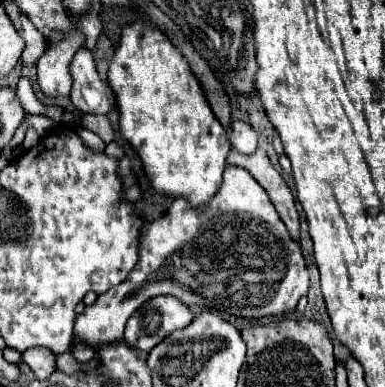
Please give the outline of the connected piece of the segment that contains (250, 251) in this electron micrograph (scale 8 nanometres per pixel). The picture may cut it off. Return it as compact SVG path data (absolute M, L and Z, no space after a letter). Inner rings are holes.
M227 165L223 183L213 199L209 199L201 207L193 207L187 199L175 199L169 207L169 213L145 225L141 235L139 263L135 265L133 273L129 273L129 277L121 285L109 289L109 293L99 295L93 305L85 307L85 311L77 315L75 339L91 347L121 341L125 323L133 315L133 311L157 295L173 295L189 307L203 305L239 317L265 317L293 311L297 307L297 301L307 295L307 289L309 271L305 267L301 247L289 235L265 189L245 169Z

